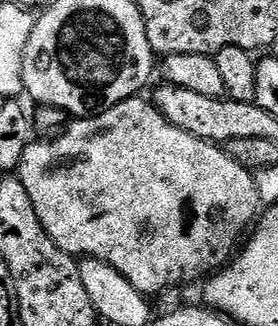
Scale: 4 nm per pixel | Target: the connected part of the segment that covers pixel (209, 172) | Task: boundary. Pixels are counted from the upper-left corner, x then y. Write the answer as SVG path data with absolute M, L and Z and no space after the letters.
M136 96L106 110L104 114L97 114L93 118L81 118L70 123L67 132L55 138L52 142L37 140L25 148L25 156L17 171L21 184L25 184L25 192L29 192L29 200L33 200L33 208L37 208L37 216L49 232L51 239L62 248L65 253L83 258L96 258L111 265L129 283L133 284L137 292L152 296L159 294L166 286L179 286L182 282L195 282L206 279L220 271L235 257L244 241L245 235L252 229L253 223L260 217L261 203L259 200L259 186L255 183L255 174L241 168L237 160L227 154L222 145L207 142L203 138L193 136L165 120L156 108L154 101Z

